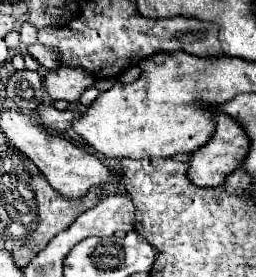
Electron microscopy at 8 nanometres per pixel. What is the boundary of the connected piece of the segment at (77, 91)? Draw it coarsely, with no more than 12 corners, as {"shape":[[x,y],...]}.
{"shape":[[59,66],[43,76],[51,100],[73,104],[91,80],[77,68]]}

